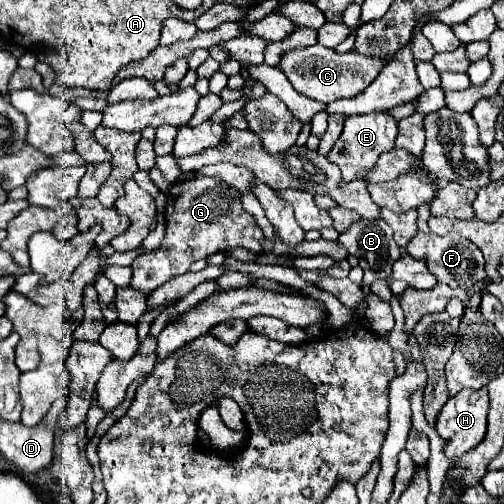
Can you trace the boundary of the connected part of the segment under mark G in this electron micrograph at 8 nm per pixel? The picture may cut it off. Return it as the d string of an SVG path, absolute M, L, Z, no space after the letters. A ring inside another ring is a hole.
M216 176L188 178L172 184L166 196L166 238L160 248L150 254L140 254L132 262L132 288L150 294L170 278L184 274L194 260L206 258L214 252L224 252L236 246L242 246L252 254L262 252L262 230L256 226L254 218L244 212L240 204L240 192L232 190L224 180Z

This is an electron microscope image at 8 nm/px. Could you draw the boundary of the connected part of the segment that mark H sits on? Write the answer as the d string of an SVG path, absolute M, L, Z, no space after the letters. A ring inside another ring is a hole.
M462 390L452 396L442 408L436 420L436 432L448 444L448 458L456 460L458 444L464 448L464 454L470 452L486 436L486 416L488 416L488 390Z

